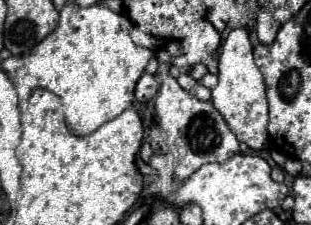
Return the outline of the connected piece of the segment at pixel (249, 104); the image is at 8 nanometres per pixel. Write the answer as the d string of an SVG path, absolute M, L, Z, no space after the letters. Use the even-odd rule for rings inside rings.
M243 28L231 30L221 44L219 82L211 90L211 94L213 94L213 106L221 112L221 116L227 120L229 128L235 132L235 136L241 142L245 142L253 150L272 149L267 145L269 110L265 100L265 78L257 68L257 64L253 62L253 44L249 42L249 36Z

